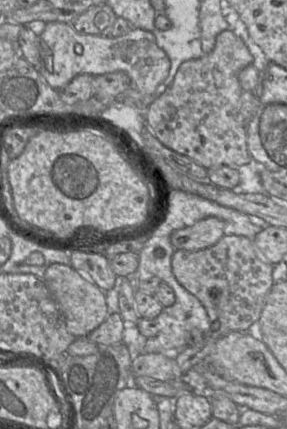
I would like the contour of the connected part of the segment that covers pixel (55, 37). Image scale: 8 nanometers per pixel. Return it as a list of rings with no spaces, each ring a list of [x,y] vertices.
[[[46,22],[39,35],[40,61],[38,71],[54,89],[62,89],[80,74],[92,76],[112,72],[125,72],[131,81],[129,89],[121,96],[123,102],[130,102],[139,109],[147,107],[170,84],[171,62],[156,42],[154,34],[139,28],[119,37],[81,34],[71,24]]]

